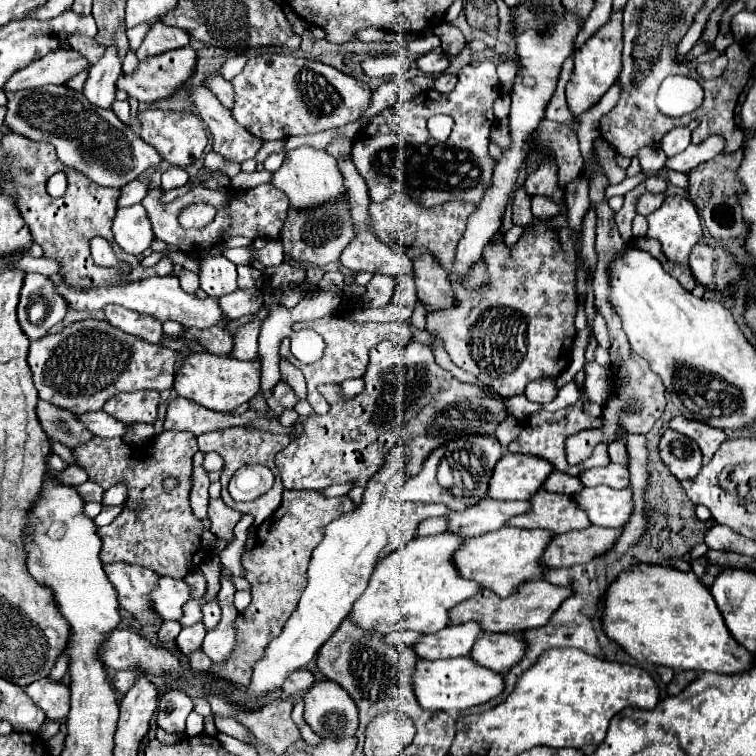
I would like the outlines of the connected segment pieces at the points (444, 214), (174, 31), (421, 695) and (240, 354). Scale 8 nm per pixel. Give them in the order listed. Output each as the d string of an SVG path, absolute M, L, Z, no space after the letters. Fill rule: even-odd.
M392 195L384 203L372 203L370 205L370 217L372 217L372 231L378 235L378 239L386 245L390 245L394 251L406 253L410 259L420 257L422 253L434 255L434 259L448 271L450 277L454 277L456 283L460 283L468 291L480 291L486 287L486 263L484 257L476 261L474 271L470 271L466 277L458 277L454 273L454 253L458 247L458 241L462 239L462 233L466 231L468 217L474 213L476 205L466 201L448 201L434 209L424 209L416 201L412 201L408 195Z
M158 21L152 25L150 35L146 35L142 45L136 49L136 55L138 55L138 59L148 59L158 53L186 47L188 41L190 41L190 37L186 31L182 31L178 27L168 27L162 21Z
M454 657L454 659L438 659L438 661L418 661L414 673L414 693L418 703L424 709L442 709L448 713L458 713L470 709L474 705L482 705L504 691L504 677L486 669L482 665L474 665L470 657Z
M262 307L252 323L236 331L234 349L230 351L228 357L234 357L234 359L256 359L258 357L258 331L260 331L260 323L264 321L264 317L266 317L266 309Z

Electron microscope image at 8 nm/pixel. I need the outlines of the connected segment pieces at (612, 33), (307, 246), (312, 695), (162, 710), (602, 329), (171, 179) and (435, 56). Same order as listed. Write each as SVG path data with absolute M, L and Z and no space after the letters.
M614 13L610 21L598 29L582 49L576 51L576 65L572 79L566 85L566 101L572 111L572 115L580 117L584 111L588 111L592 105L600 101L600 97L612 87L612 83L618 79L622 69L622 13Z
M348 201L336 203L336 205L324 205L312 211L288 211L280 241L284 245L284 253L290 255L294 261L310 261L318 267L334 263L340 259L340 253L344 247L352 241L354 229L352 229L352 219L350 219L350 205Z
M316 681L304 693L304 721L322 737L342 739L358 729L358 707L332 681Z
M168 691L160 697L156 721L158 721L160 729L176 735L186 729L186 717L190 715L190 711L192 711L192 701L186 693Z
M596 315L596 319L594 319L594 337L600 343L600 347L604 347L604 349L610 347L610 339L606 333L606 321L600 315Z
M170 167L168 171L162 173L162 189L168 191L168 189L176 189L176 187L182 187L188 183L188 173L180 167Z
M426 53L422 55L418 61L418 67L422 73L428 73L428 75L440 75L442 71L446 71L450 67L450 57L446 53Z

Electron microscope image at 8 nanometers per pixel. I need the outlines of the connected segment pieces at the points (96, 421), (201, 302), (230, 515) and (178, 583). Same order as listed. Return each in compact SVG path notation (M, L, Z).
M102 411L84 413L80 415L80 421L98 437L124 437L128 433L128 423L114 421L114 417Z
M166 275L166 277L148 277L142 281L126 281L126 283L114 283L110 287L96 287L96 289L72 289L68 285L58 285L58 293L68 301L70 307L74 309L88 309L88 311L98 311L108 303L122 305L126 309L134 309L138 313L150 313L158 321L178 321L184 327L194 327L194 329L210 329L224 321L224 311L220 309L220 303L216 297L196 297L194 293L182 291L178 277Z
M210 499L208 519L212 523L212 533L216 537L232 539L232 529L242 519L242 513L238 513L238 511L230 509L228 505L224 505L222 499Z
M160 577L158 587L152 591L152 607L162 615L162 619L180 619L182 607L190 599L192 591L184 579Z

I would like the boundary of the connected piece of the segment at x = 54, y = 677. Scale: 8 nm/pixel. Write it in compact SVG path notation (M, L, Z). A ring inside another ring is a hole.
M62 651L62 655L58 657L58 663L56 663L54 669L50 671L50 681L56 681L56 683L62 681L62 677L66 675L66 667L68 667L68 665L66 665L66 653Z

